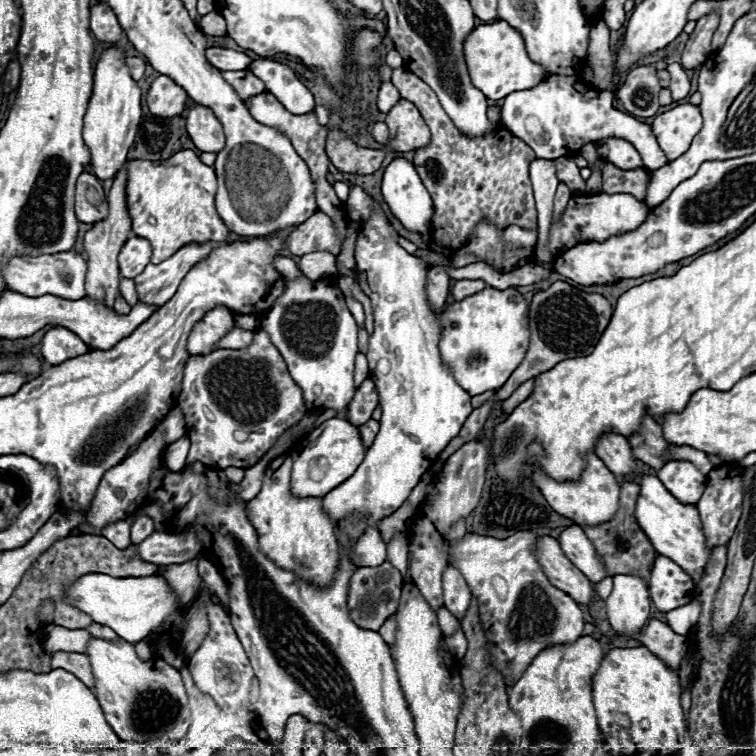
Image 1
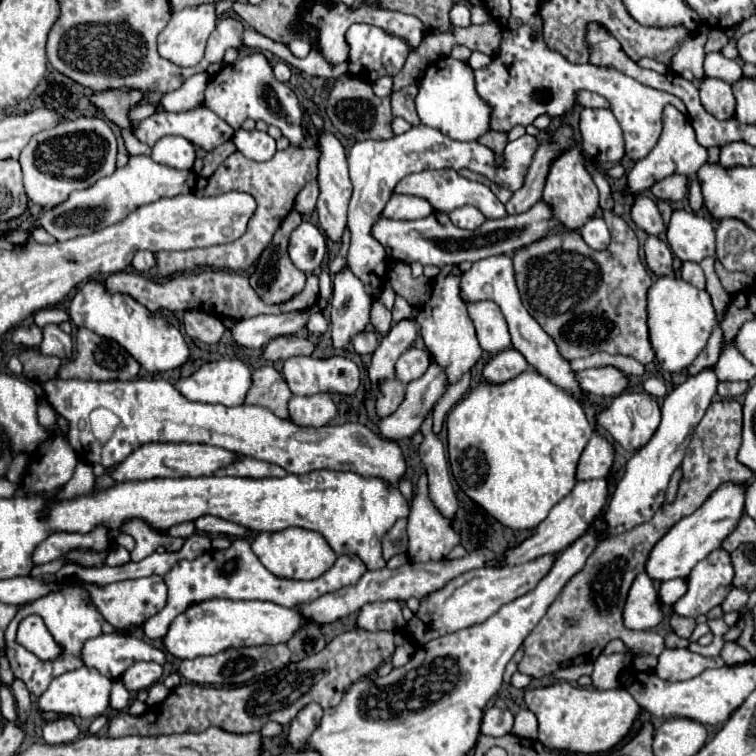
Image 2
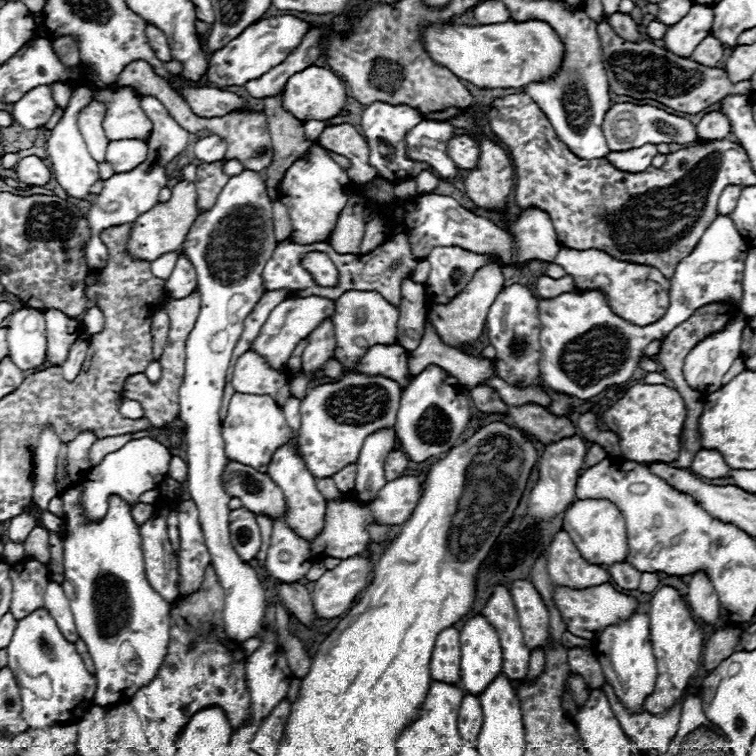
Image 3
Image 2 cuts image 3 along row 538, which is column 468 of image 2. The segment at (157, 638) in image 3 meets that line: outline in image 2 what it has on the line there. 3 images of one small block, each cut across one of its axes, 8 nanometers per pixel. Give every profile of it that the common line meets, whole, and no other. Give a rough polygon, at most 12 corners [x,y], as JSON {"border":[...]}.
{"border":[[438,58],[418,84],[422,124],[478,140],[492,108],[474,70]]}

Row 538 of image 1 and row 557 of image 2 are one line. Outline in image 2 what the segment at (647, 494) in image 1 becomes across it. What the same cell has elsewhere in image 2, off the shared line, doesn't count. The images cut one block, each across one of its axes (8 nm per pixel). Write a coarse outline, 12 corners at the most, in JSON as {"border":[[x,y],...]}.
{"border":[[726,482],[652,548],[664,582],[720,548],[744,514],[746,486]]}

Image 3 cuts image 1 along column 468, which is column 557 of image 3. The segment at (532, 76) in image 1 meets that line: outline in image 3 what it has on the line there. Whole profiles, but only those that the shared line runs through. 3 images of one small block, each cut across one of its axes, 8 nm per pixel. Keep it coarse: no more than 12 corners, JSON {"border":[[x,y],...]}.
{"border":[[540,20],[430,26],[432,60],[480,88],[526,88],[560,70]]}

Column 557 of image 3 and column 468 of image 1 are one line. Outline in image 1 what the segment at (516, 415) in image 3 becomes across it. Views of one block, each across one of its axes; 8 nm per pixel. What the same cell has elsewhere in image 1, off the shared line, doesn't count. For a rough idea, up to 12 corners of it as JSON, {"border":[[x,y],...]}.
{"border":[[554,282],[530,304],[532,338],[524,362],[472,410],[440,452],[448,460],[480,434],[496,400],[588,356],[610,322],[600,294]]}

